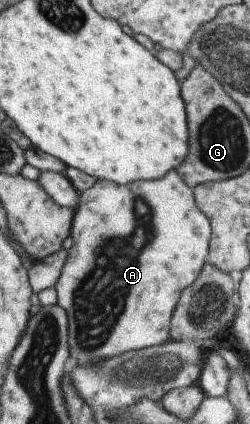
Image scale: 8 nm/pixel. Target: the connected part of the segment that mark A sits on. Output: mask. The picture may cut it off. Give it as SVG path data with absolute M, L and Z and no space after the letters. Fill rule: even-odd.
M172 170L165 178L159 180L141 180L130 185L118 185L110 180L99 180L96 185L81 193L80 203L75 210L73 219L73 244L69 250L62 275L57 283L59 300L69 315L69 344L72 355L68 365L71 372L74 368L82 366L92 368L114 356L126 355L134 350L144 350L152 346L159 346L171 339L171 323L173 313L176 311L182 292L192 287L202 273L203 267L209 261L211 239L213 238L213 224L210 218L198 207L195 190L192 189L180 175L179 171Z

